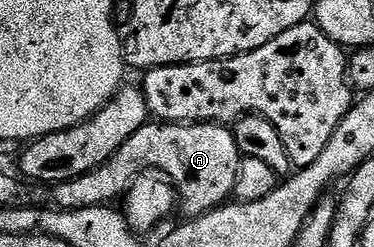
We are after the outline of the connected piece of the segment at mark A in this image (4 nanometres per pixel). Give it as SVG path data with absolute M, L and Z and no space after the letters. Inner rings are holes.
M150 121L142 125L104 165L89 171L86 175L81 175L78 179L69 179L65 183L56 184L52 188L54 199L52 199L52 202L63 211L112 204L114 202L112 199L118 198L117 200L120 200L129 188L134 186L136 179L133 178L144 167L154 167L155 170L170 175L170 177L165 177L171 180L172 186L175 188L176 198L179 200L179 211L181 207L185 217L206 215L208 211L213 211L216 207L222 206L232 196L242 158L241 151L236 145L236 139L228 126L219 123L163 123Z

